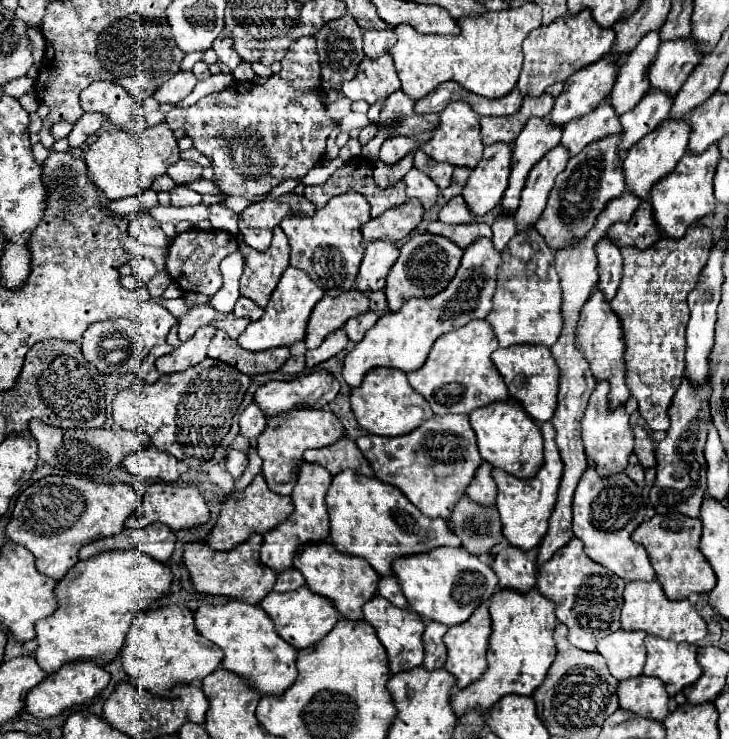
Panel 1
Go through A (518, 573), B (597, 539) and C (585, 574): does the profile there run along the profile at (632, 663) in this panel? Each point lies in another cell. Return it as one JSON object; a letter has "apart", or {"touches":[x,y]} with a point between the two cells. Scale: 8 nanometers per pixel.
{"A":"apart","B":"apart","C":{"touches":[605,636]}}

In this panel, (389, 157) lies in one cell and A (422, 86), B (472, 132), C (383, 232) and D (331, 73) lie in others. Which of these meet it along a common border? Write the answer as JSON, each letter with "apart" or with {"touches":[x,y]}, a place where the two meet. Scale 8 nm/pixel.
{"A":"apart","B":{"touches":[428,141]},"C":"apart","D":"apart"}

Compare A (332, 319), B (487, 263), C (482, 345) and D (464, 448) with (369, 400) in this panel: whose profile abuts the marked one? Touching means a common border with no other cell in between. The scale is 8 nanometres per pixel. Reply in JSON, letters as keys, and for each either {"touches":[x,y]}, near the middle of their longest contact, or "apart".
{"A":"apart","B":{"touches":[380,367]},"C":{"touches":[421,395]},"D":{"touches":[399,435]}}

